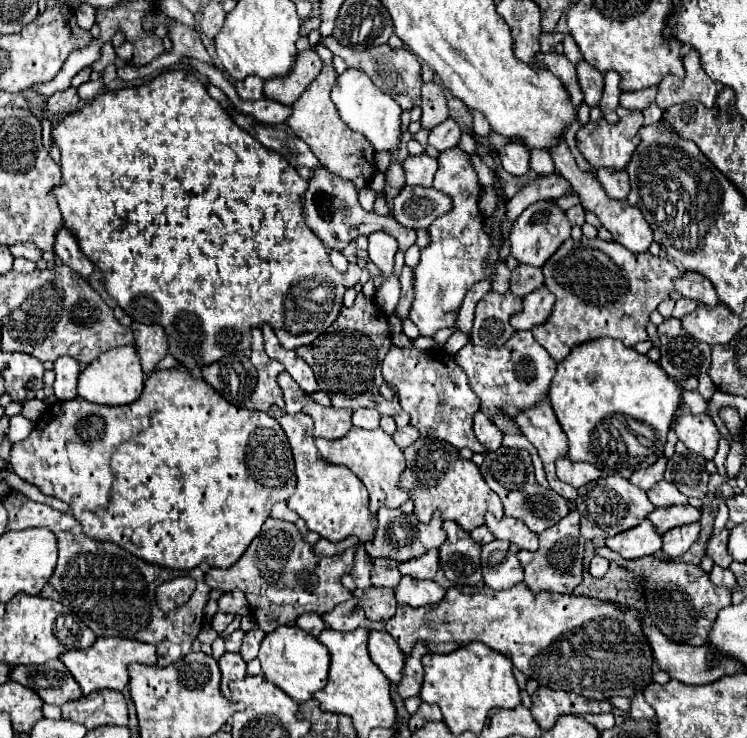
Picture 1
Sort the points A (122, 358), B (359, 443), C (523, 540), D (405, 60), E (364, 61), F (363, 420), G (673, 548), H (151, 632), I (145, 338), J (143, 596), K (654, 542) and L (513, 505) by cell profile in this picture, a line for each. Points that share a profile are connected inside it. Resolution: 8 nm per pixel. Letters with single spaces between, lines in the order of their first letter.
A
B
C
D E
F
G
H J
I
K
L

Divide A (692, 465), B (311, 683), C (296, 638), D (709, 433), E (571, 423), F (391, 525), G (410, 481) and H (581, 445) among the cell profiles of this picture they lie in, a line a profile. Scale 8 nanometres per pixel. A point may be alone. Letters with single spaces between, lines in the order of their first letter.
A
B C
D
E H
F
G

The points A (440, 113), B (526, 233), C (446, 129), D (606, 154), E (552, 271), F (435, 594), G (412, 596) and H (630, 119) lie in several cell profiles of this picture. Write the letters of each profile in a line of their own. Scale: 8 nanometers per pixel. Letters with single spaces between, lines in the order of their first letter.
A
B
C
D H
E
F G

